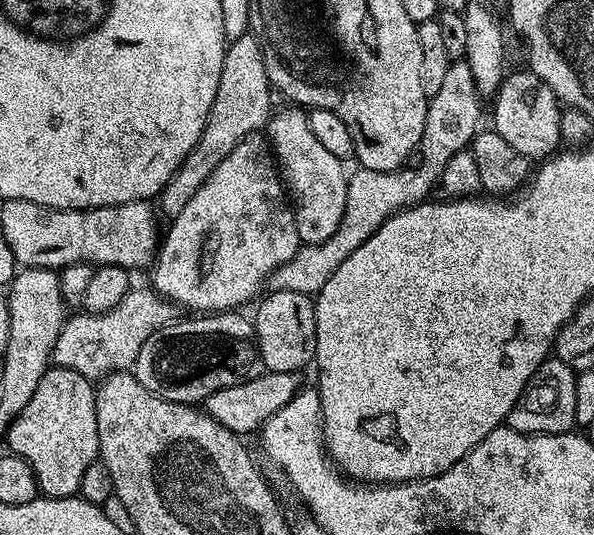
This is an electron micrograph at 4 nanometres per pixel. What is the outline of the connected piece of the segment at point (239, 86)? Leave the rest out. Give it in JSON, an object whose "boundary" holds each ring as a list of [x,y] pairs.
{"boundary":[[[250,33],[232,40],[225,49],[223,73],[219,73],[219,89],[211,104],[211,113],[207,113],[203,133],[195,149],[191,149],[183,165],[161,190],[159,211],[164,218],[166,215],[166,220],[172,221],[176,215],[183,213],[187,201],[191,201],[191,197],[199,193],[199,185],[203,185],[203,181],[207,181],[207,177],[215,173],[215,165],[219,165],[219,161],[223,161],[223,157],[227,157],[227,153],[231,153],[231,149],[235,149],[239,141],[260,132],[268,124],[271,114],[269,95],[271,96],[269,78],[257,38]]]}

